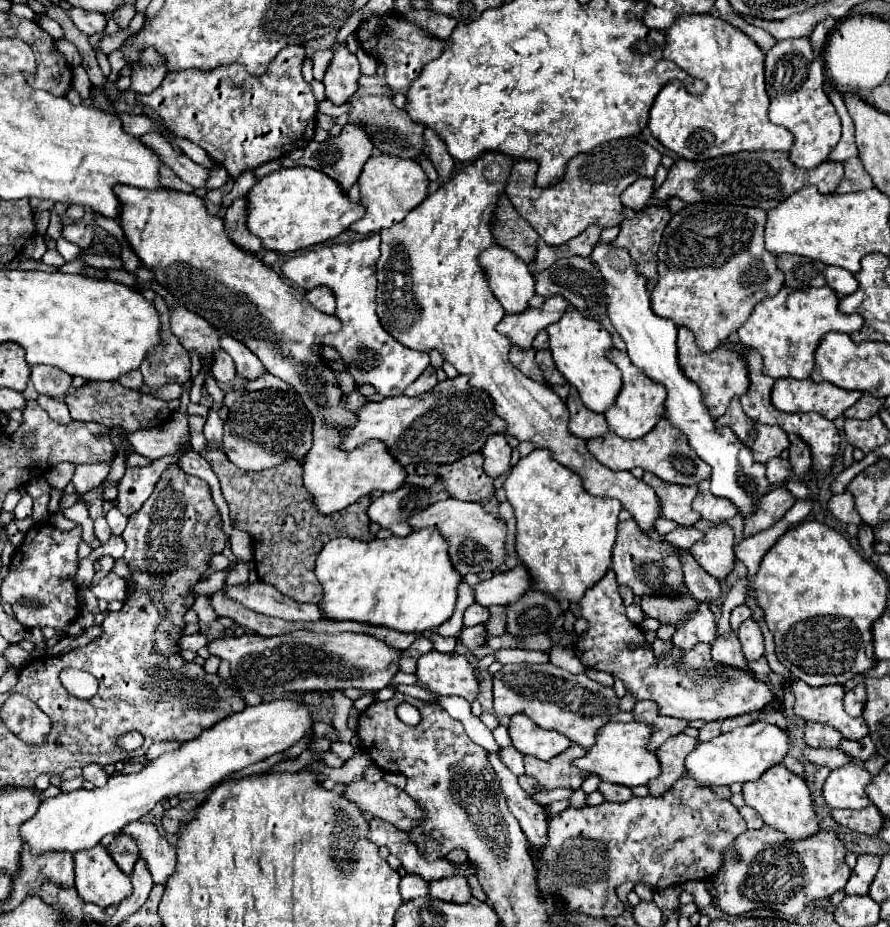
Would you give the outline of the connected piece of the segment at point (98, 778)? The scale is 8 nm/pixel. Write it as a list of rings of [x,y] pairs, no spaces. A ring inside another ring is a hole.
[[[98,763],[88,765],[86,769],[82,769],[82,773],[84,773],[84,779],[92,781],[96,787],[98,787],[98,785],[104,785],[104,783],[108,781],[108,773],[106,773],[106,771],[104,771],[104,767],[102,767],[102,765],[98,765]]]

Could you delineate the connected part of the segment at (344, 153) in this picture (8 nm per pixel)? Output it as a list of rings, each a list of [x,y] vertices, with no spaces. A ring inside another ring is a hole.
[[[346,123],[342,127],[342,131],[340,131],[338,137],[328,137],[322,143],[318,143],[318,141],[312,139],[306,145],[304,157],[300,161],[291,160],[287,156],[281,157],[279,161],[285,168],[304,166],[312,167],[312,169],[320,169],[322,173],[326,173],[332,179],[336,179],[344,191],[348,191],[358,181],[358,175],[360,175],[364,163],[370,159],[372,149],[374,149],[374,145],[370,143],[370,135],[368,135],[368,131],[364,127],[360,127],[360,123]]]

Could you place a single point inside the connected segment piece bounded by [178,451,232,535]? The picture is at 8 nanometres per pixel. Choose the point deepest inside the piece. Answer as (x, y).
(193, 463)

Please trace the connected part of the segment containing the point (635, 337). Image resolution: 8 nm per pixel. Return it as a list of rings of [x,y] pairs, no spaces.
[[[598,243],[592,251],[592,261],[602,271],[606,279],[606,297],[608,297],[608,317],[620,337],[626,341],[628,355],[632,363],[652,381],[664,385],[668,389],[668,399],[664,403],[664,419],[670,425],[678,427],[686,437],[688,445],[696,451],[696,455],[712,467],[712,487],[710,491],[716,497],[730,499],[740,515],[746,519],[750,513],[756,511],[760,499],[770,491],[770,483],[766,479],[764,463],[754,461],[752,451],[728,431],[728,427],[716,427],[714,417],[710,417],[710,409],[704,403],[704,393],[688,379],[678,363],[678,327],[672,319],[658,317],[652,311],[650,293],[646,289],[646,279],[638,275],[634,261],[630,259],[626,249],[612,247],[610,243]]]

